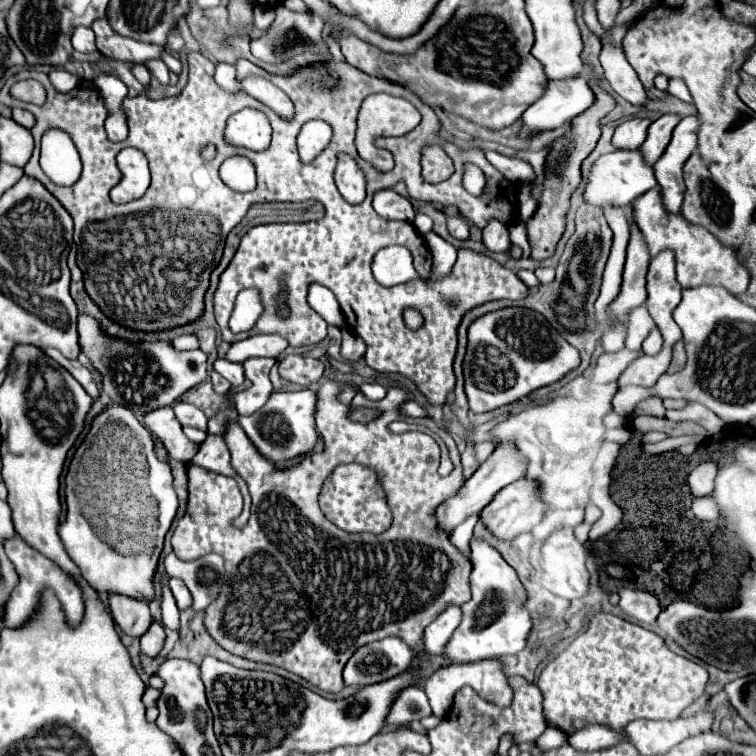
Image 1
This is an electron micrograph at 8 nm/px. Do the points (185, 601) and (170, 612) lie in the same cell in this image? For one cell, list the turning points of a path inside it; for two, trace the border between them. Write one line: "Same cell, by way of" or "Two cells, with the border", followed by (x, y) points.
Two cells, with the border (168, 578), (169, 587), (173, 592), (175, 601), (177, 601), (177, 607), (179, 607), (181, 612)

